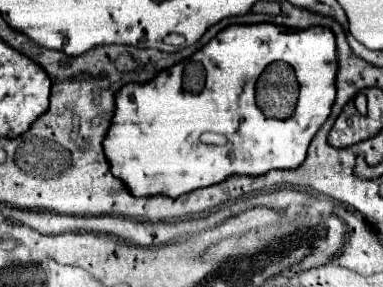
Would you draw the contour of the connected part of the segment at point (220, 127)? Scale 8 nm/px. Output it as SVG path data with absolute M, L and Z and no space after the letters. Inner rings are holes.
M272 23L258 25L230 25L222 29L210 43L206 43L200 51L194 53L194 61L204 63L206 69L206 87L198 93L186 93L182 87L182 69L178 63L166 71L160 71L150 83L126 83L116 95L116 109L110 131L104 139L104 155L110 163L110 173L128 187L128 191L136 197L150 195L166 195L178 199L190 191L210 187L222 183L232 175L262 175L266 167L258 167L262 163L262 155L266 155L266 147L274 147L282 135L290 139L290 147L298 147L298 151L308 151L312 135L322 127L322 75L336 75L336 41L332 31L326 27L310 27L310 29L284 29ZM274 61L286 61L294 67L300 97L294 109L294 115L288 119L268 119L254 101L254 83L264 71L266 65ZM204 133L218 133L226 137L224 145L204 143L200 137Z

